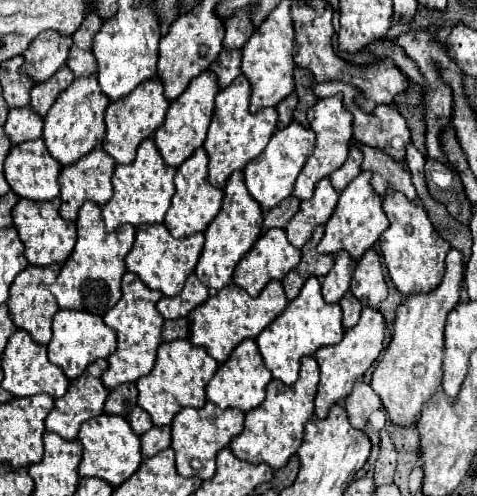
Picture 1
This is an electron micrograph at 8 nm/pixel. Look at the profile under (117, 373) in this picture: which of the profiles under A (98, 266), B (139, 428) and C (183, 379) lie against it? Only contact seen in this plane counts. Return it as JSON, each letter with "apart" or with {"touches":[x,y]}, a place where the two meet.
{"A":{"touches":[120,296]},"B":"apart","C":{"touches":[153,363]}}

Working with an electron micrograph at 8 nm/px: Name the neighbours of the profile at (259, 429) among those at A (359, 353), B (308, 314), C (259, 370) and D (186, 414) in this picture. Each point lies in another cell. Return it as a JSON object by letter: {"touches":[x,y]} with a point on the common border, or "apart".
{"A":{"touches":[317,384]},"B":{"touches":[298,374]},"C":{"touches":[263,399]},"D":{"touches":[240,432]}}

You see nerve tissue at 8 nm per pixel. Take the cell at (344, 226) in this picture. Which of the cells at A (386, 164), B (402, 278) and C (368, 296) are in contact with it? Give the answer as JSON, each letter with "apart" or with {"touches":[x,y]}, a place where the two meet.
{"A":{"touches":[370,182]},"B":{"touches":[386,217]},"C":{"touches":[364,253]}}

